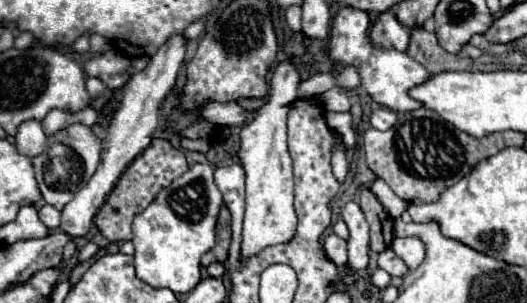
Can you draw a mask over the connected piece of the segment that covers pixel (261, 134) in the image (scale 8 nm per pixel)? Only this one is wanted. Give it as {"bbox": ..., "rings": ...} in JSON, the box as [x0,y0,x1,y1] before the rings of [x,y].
{"bbox":[238,62,300,260],"rings":[[[282,62],[274,74],[268,100],[252,122],[240,130],[238,158],[246,172],[246,214],[242,228],[242,250],[240,258],[246,260],[256,256],[268,246],[284,244],[296,234],[296,212],[294,212],[294,180],[292,180],[292,158],[287,146],[287,115],[291,102],[296,100],[300,76],[290,62]]]}

